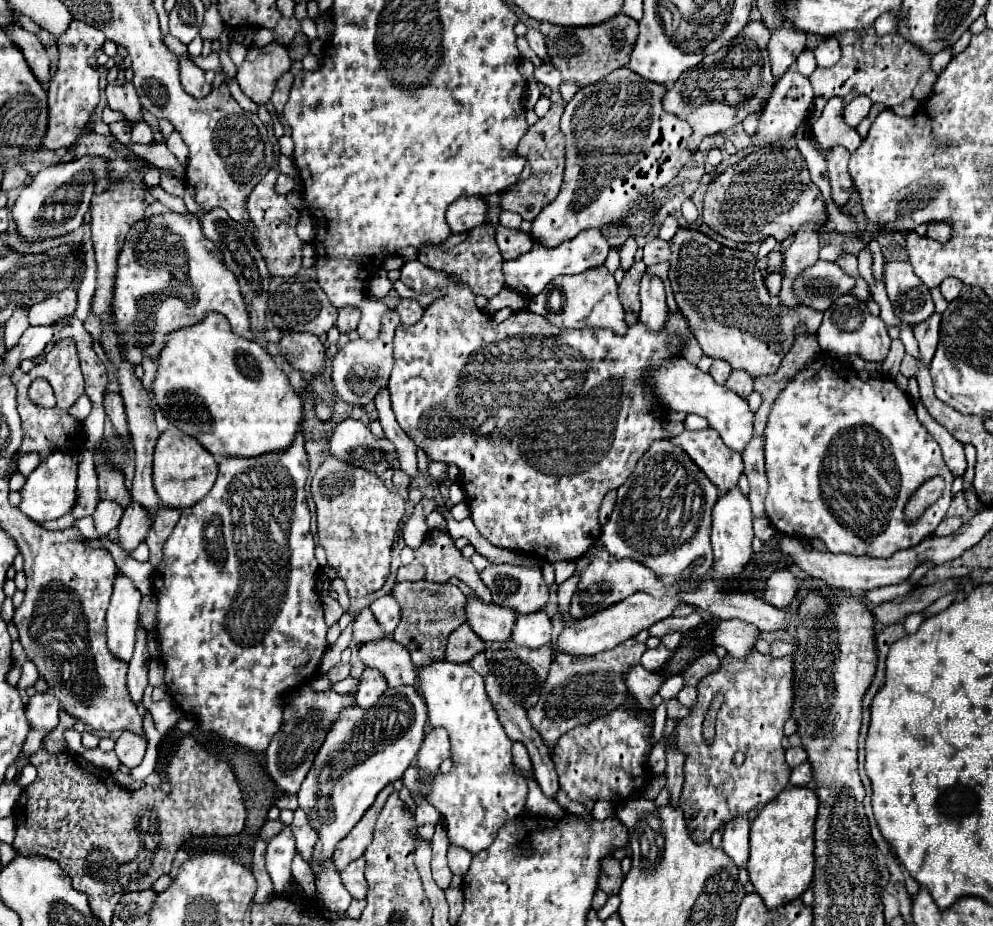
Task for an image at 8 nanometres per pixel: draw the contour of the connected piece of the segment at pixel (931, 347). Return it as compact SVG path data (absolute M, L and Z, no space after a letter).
M933 314L929 320L925 320L913 328L915 338L919 342L919 356L925 364L929 364L935 356L937 342L939 342L939 322L941 322L941 316Z

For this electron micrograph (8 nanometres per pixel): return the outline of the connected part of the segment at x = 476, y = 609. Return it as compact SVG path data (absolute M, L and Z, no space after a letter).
M475 596L467 598L463 610L467 616L467 624L487 644L507 640L511 634L513 622L517 618L517 612L497 604L485 604Z

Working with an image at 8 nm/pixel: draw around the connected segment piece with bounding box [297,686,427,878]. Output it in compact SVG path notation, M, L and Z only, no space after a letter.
M399 686L397 690L385 692L369 710L351 706L343 710L341 718L331 726L297 794L299 806L319 834L309 860L315 878L333 866L337 842L351 832L365 810L375 802L377 794L405 774L425 738L425 726L427 706L413 686Z

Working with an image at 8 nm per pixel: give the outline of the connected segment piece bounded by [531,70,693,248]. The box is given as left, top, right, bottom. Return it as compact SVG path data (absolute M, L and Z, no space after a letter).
M619 70L611 72L597 84L581 88L565 106L561 116L561 132L565 134L565 178L561 186L561 194L555 198L553 204L545 206L541 214L533 220L531 238L539 240L545 246L557 246L565 240L575 238L579 232L589 228L601 228L605 224L615 224L633 206L637 206L637 198L641 194L653 194L657 188L665 188L673 182L679 170L689 164L693 152L689 150L687 142L693 134L693 128L687 122L681 122L675 114L663 110L661 100L665 96L665 86L657 82L643 80L637 74L623 76Z

